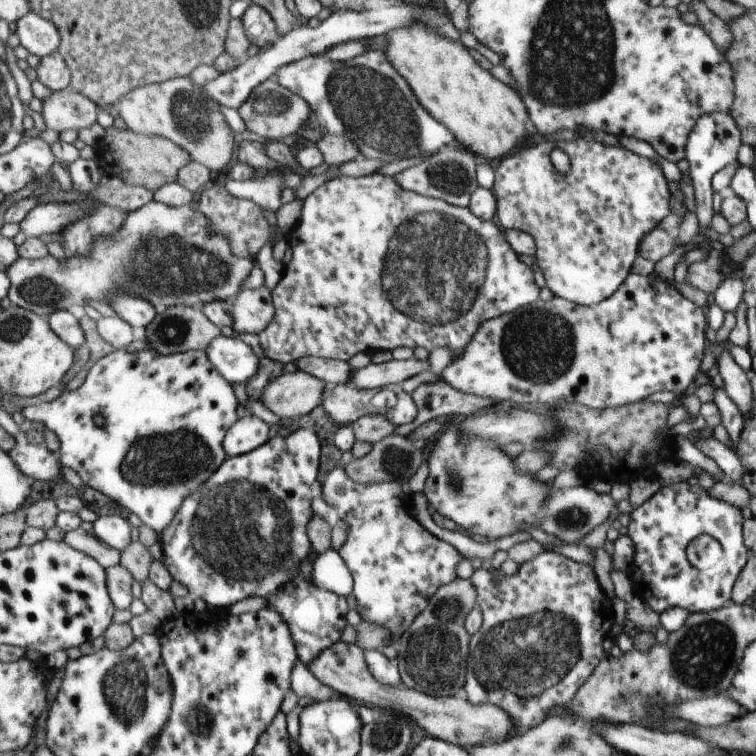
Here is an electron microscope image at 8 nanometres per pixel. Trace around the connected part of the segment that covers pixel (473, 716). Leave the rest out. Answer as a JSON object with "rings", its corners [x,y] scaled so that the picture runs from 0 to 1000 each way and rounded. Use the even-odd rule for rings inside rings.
{"rings":[[[444,849],[430,858],[417,874],[405,878],[406,886],[425,902],[447,915],[451,922],[466,923],[475,931],[524,939],[546,951],[567,975],[598,981],[604,987],[626,988],[639,979],[665,980],[677,972],[677,950],[659,934],[648,930],[627,930],[599,921],[573,922],[538,909],[525,911],[499,902],[488,892],[480,861],[470,851]]]}

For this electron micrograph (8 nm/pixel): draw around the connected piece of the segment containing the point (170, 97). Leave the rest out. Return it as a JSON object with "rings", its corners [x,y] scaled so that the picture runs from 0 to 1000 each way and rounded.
{"rings":[[[253,101],[188,114],[161,128],[156,136],[159,155],[171,171],[181,177],[212,180],[233,188],[250,200],[255,213],[270,217],[283,231],[306,214],[315,185],[312,179],[311,187],[311,173],[298,161],[290,140],[292,138],[261,114]]]}

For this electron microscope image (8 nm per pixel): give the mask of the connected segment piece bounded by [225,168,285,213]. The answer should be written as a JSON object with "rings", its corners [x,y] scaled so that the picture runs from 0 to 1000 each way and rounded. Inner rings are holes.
{"rings":[[[364,225],[353,230],[351,235],[332,238],[313,238],[302,235],[298,239],[299,247],[308,259],[328,263],[337,267],[348,278],[358,278],[364,282],[372,275],[372,251],[377,247],[374,225]]]}

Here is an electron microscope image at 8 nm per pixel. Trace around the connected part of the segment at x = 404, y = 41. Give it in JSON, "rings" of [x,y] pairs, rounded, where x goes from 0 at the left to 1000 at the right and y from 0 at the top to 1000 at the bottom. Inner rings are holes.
{"rings":[[[560,32],[516,40],[509,46],[509,73],[536,104],[561,144],[578,161],[594,167],[606,193],[622,200],[632,212],[656,216],[679,198],[692,183],[692,161],[697,159],[689,132],[673,112],[663,108],[631,86],[616,61],[581,48]]]}

